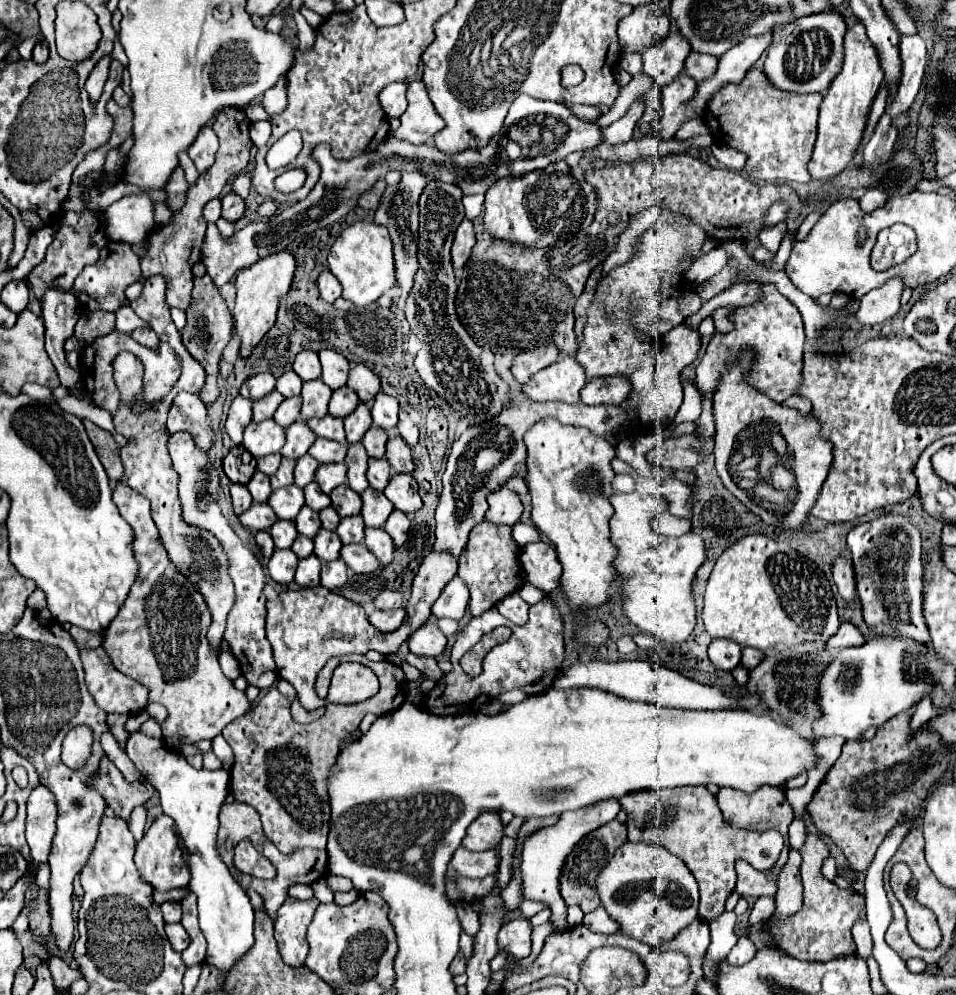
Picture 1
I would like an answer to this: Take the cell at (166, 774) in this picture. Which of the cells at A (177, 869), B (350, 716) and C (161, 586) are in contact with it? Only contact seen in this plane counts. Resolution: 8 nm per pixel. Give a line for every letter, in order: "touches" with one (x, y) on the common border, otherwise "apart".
A: touches (181, 846)
B: touches (229, 781)
C: touches (166, 744)

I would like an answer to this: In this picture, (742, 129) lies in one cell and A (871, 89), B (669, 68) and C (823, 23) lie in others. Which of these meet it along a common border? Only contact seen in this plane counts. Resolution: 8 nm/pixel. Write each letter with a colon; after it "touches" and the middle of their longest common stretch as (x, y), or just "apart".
A: touches (815, 139)
B: apart
C: touches (787, 90)

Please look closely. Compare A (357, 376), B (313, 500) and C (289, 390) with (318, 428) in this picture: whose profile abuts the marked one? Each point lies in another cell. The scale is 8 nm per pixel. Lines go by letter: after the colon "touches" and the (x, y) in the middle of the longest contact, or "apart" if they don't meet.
A: apart
B: apart
C: apart

